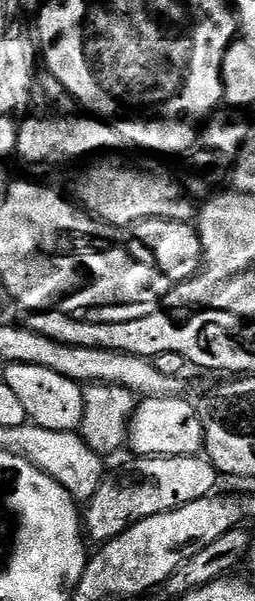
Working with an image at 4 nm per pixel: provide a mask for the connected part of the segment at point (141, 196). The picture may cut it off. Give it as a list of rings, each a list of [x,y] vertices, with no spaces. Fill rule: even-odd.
[[[39,75],[32,89],[33,96],[38,113],[21,121],[17,159],[59,180],[61,187],[91,216],[103,225],[115,224],[126,229],[148,218],[187,222],[195,219],[196,204],[186,195],[186,189],[171,173],[169,176],[164,169],[145,160],[150,158],[127,150],[113,124],[90,114],[70,116],[76,109],[75,101],[55,76]]]

